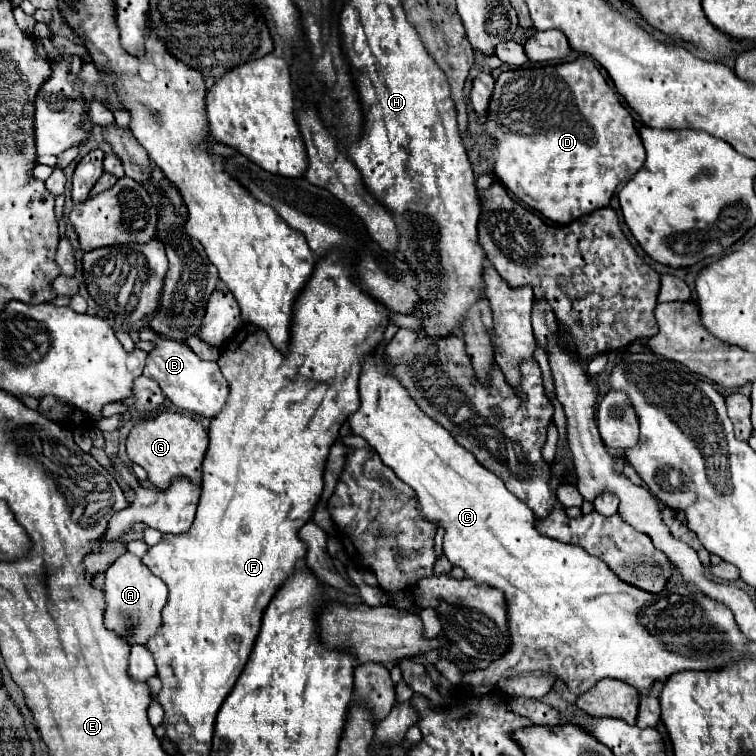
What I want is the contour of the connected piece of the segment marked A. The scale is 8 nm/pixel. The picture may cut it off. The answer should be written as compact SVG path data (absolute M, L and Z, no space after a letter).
M131 552L121 554L105 572L103 584L107 610L105 626L123 636L129 644L147 644L147 640L161 626L161 610L167 604L167 586Z

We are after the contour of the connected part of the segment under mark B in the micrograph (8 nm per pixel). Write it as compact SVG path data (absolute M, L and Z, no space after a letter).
M139 328L141 340L149 340L153 344L153 350L147 354L147 364L143 374L149 376L159 384L163 394L179 408L193 414L199 414L203 418L215 418L219 410L225 406L227 400L227 380L223 378L219 366L215 362L201 360L187 344L169 340L153 332L151 328Z

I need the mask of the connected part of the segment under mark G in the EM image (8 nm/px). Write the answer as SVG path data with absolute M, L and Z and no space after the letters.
M165 410L131 428L127 438L127 456L131 462L147 470L149 480L155 488L165 490L173 476L187 476L195 484L201 484L201 464L207 444L209 444L207 430L197 418Z

